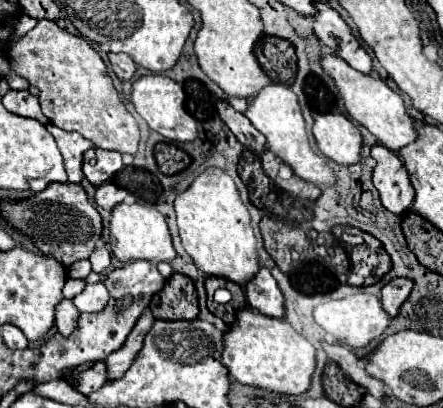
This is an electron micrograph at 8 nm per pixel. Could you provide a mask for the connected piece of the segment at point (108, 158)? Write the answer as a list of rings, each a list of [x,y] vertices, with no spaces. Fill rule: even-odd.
[[[90,148],[84,152],[84,164],[82,172],[86,180],[92,184],[108,182],[116,172],[122,170],[122,156],[116,150],[102,150],[102,148]]]

